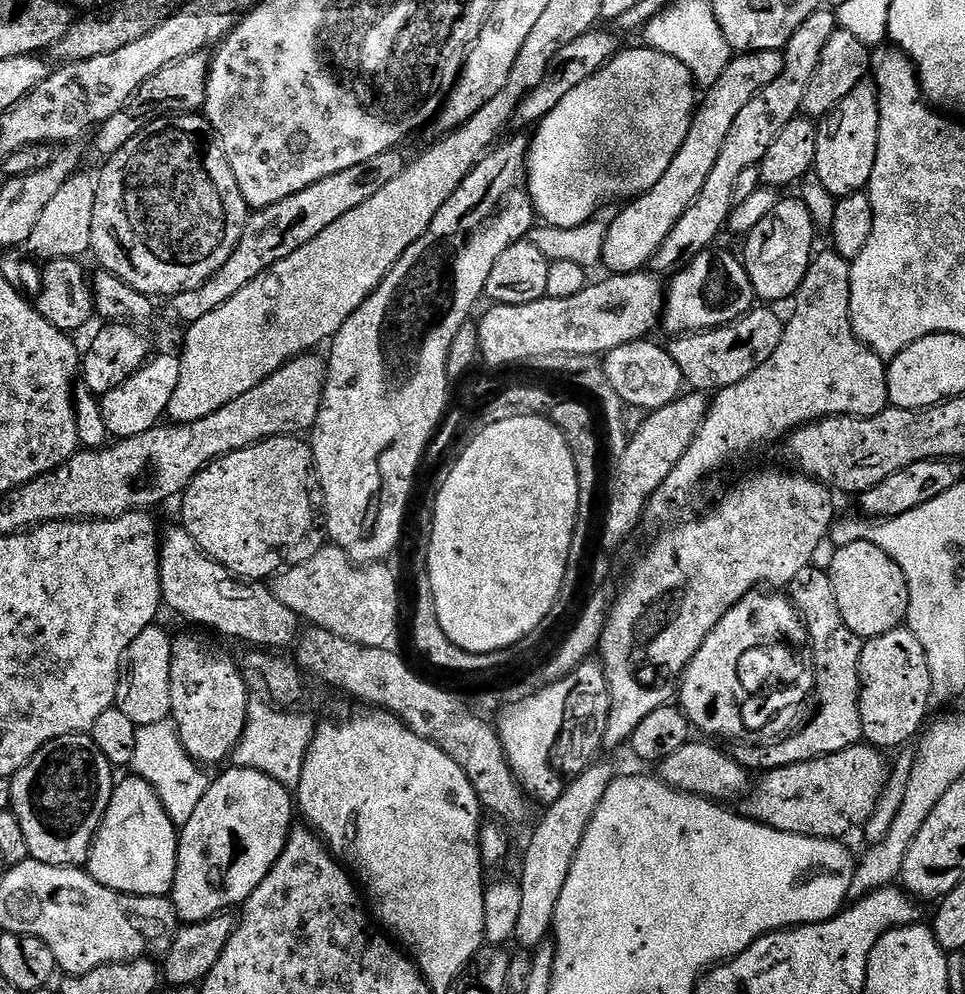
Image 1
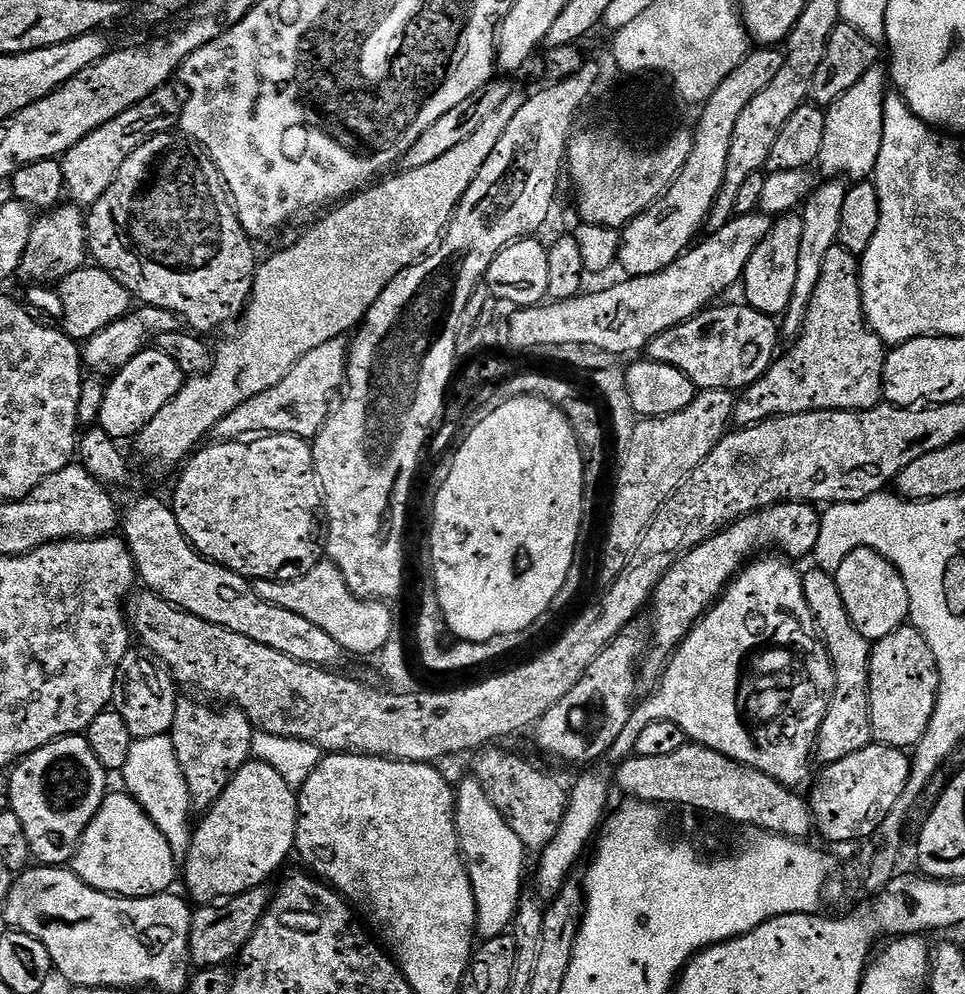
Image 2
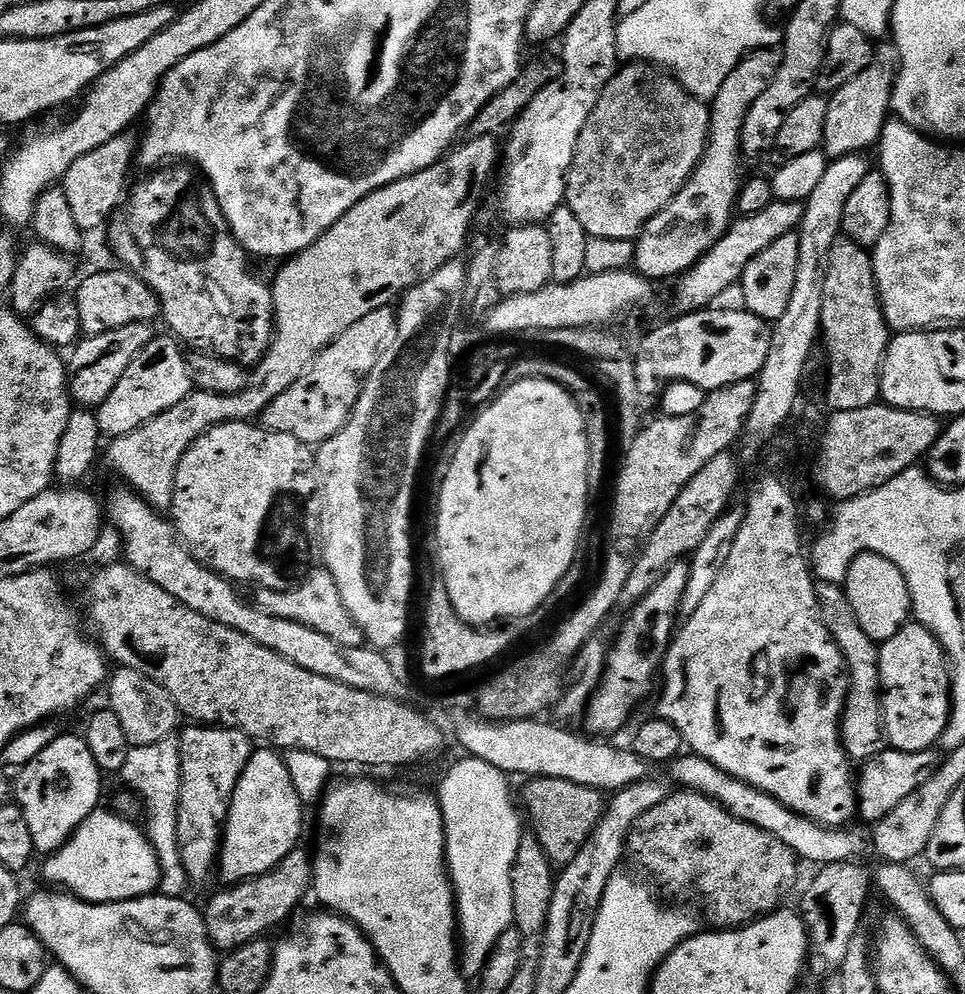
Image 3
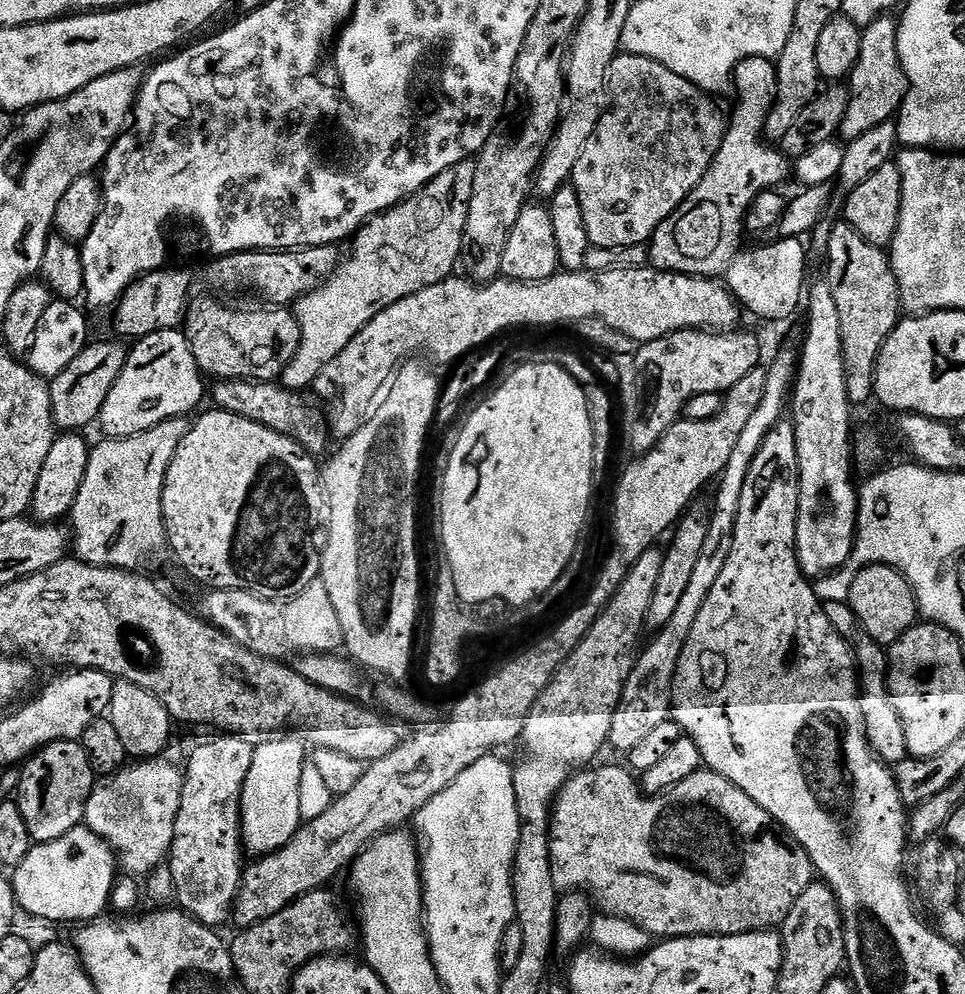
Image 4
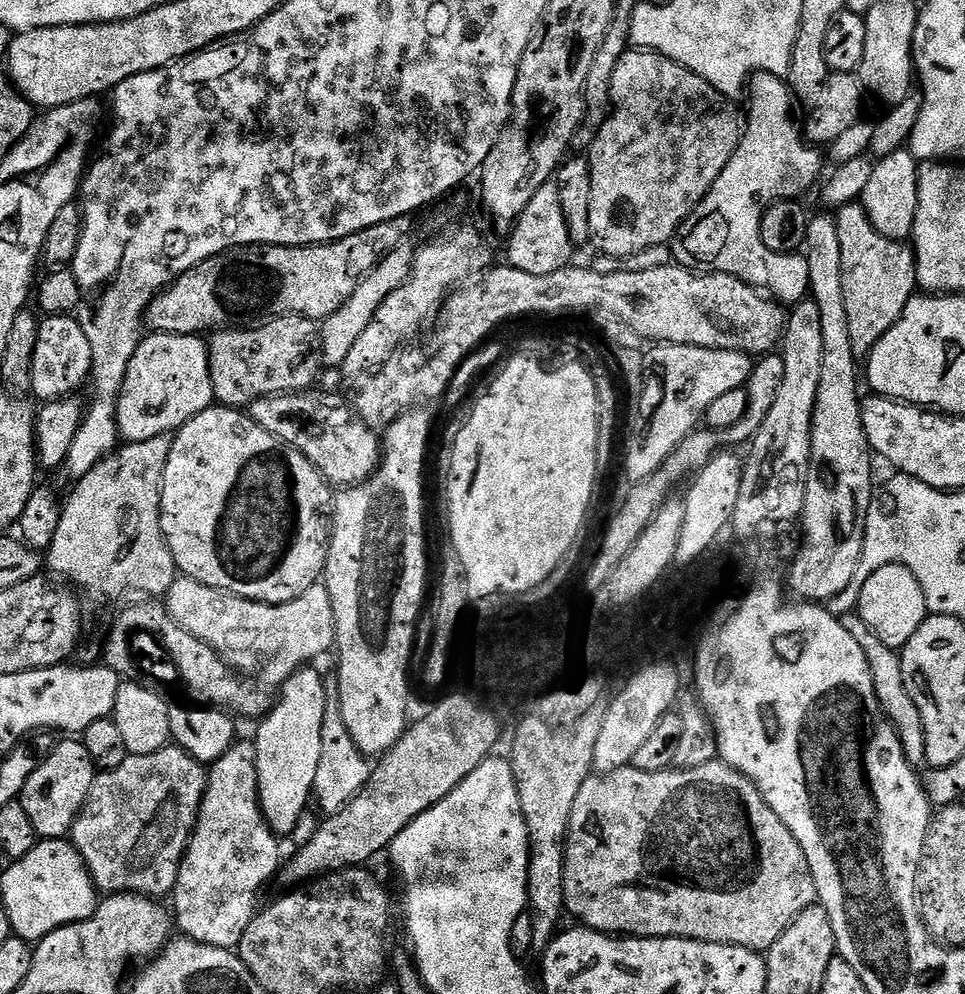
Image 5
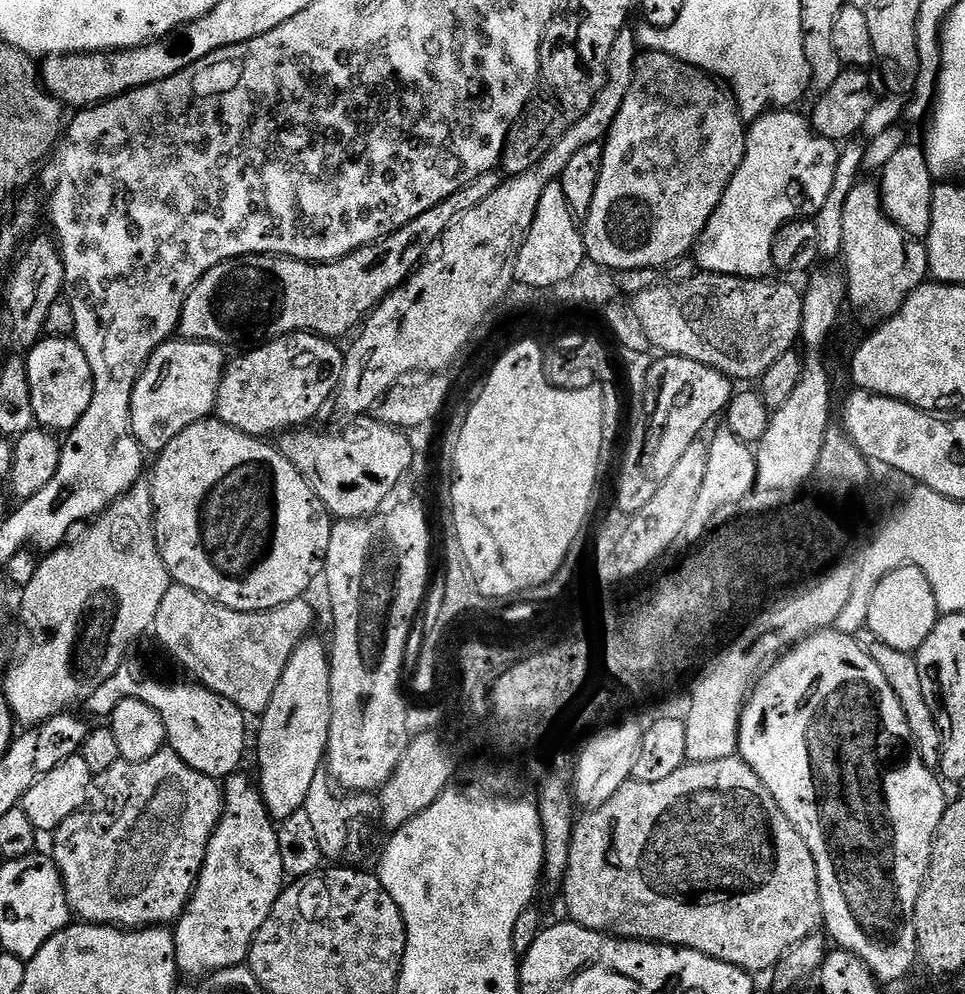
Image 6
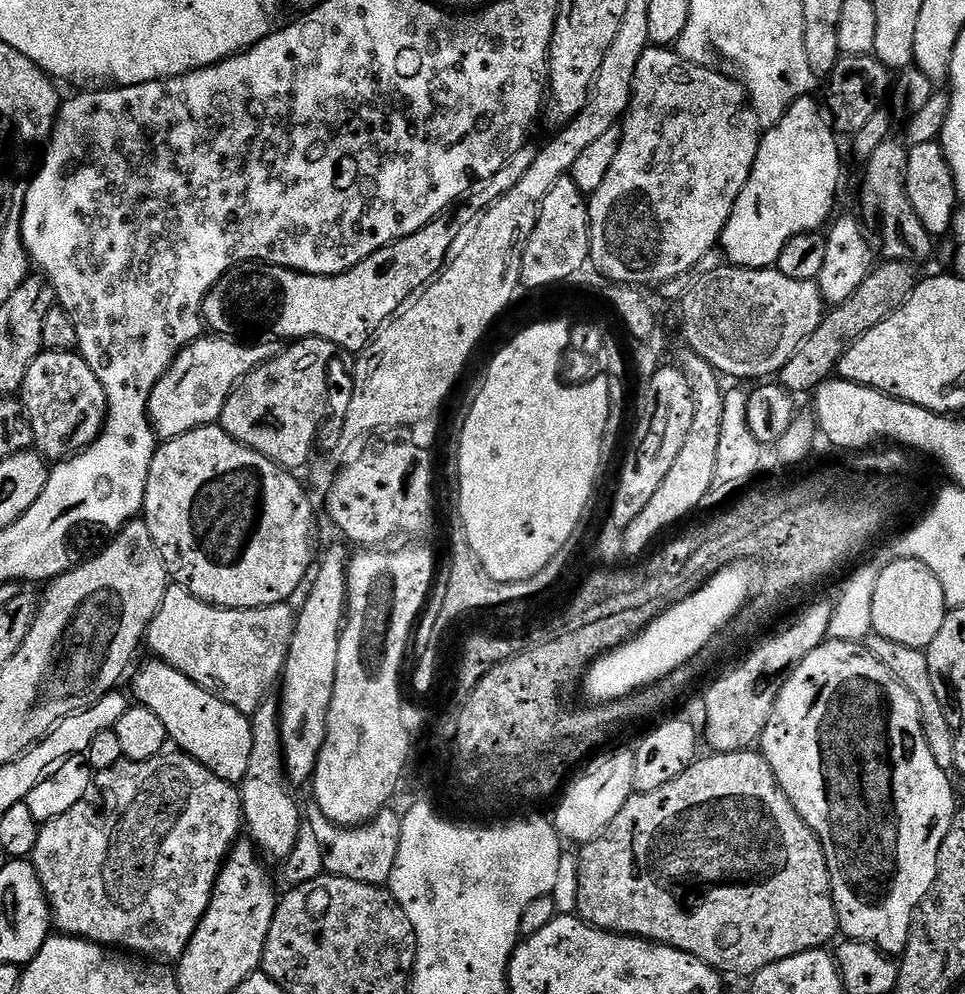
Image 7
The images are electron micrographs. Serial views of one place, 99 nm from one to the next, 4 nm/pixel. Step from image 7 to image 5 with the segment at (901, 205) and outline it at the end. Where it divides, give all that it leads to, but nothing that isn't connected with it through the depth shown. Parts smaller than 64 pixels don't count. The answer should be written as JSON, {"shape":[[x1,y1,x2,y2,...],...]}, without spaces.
{"shape":[[857,202,848,204,835,213,834,219,838,226,838,242,842,249,842,298,846,298,846,322,850,325,850,338,852,339,852,345,854,346,854,354,857,358,864,358,867,357,868,353,874,350,874,346,880,341,882,334,886,334,886,330,890,330,890,326,894,326,894,322,898,322,898,318,902,318,906,306,910,303,914,293,917,291,916,258,913,249,909,247,907,243,899,240,891,240,882,234,878,234,878,230,874,230,870,218,864,212,863,203]]}

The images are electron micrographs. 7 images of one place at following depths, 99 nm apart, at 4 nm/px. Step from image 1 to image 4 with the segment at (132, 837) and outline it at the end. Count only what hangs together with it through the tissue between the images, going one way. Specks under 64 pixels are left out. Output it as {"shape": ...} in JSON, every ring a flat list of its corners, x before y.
{"shape":[[81,826,54,842,33,846,30,854,26,854,26,858,11,873,10,879,21,913,29,912,30,915,37,916,40,920,49,920,52,924,79,925,81,922,95,922,107,913,104,911,109,911,112,890,118,883,116,872,118,873,116,853,87,826]]}

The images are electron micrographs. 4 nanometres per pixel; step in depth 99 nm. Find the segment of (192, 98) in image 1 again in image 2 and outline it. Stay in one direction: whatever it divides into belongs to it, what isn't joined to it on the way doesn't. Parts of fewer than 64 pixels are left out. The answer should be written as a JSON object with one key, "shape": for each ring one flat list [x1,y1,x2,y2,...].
{"shape":[[165,86,154,90,142,102,130,106,118,118,98,126,78,146,74,146,70,151,65,152,60,165,64,175,64,187,67,195,71,197,77,205,91,206,110,190,110,182,118,178,118,170,122,170,122,162,138,150,138,146,145,144,152,136,160,132,175,129,180,122,180,115,184,113,184,100,179,87]]}

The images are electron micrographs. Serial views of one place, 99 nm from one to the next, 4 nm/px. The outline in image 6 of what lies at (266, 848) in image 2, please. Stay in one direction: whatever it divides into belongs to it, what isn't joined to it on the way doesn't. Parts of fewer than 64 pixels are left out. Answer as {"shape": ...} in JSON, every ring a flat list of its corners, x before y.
{"shape":[[303,640,294,650,282,678,270,698,270,706,259,717,260,733,254,736,254,752,260,762,258,787,268,815,273,821,290,818,303,808,313,779,322,768,330,734,330,670,329,649,320,640]]}

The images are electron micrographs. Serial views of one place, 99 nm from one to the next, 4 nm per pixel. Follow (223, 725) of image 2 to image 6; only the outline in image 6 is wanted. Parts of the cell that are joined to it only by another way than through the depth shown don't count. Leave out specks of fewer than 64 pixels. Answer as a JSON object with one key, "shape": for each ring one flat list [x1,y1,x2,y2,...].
{"shape":[[244,775,229,776,223,781,224,812,206,846,206,858,202,862,196,888,188,900,188,907,174,925,176,967,183,975,185,972,188,976,203,978,223,968,241,967,248,959,258,930,262,930,262,922,270,918,274,902,278,902,286,887,277,825,268,815,257,781]]}

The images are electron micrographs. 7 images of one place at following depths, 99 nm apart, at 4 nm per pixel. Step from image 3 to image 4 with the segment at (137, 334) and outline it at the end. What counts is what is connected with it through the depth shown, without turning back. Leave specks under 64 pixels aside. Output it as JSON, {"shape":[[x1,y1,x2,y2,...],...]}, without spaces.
{"shape":[[89,343,82,355,61,376,51,381,52,413,57,429,76,434,84,430,80,428,88,428,91,424,93,427,99,421,102,406,106,406,106,398,110,390,114,390,114,382,118,374,122,374,128,354,129,349,120,344]]}

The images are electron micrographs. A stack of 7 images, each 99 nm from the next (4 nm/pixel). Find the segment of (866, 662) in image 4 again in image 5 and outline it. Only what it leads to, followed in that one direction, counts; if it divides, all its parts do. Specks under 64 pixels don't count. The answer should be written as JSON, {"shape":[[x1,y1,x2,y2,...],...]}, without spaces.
{"shape":[[848,614,843,617,846,630,854,637,854,642,862,646,862,654,870,662,870,674,874,678,874,690,878,694,880,709,884,711,884,718,891,724,902,742,902,750,910,762,910,766,920,770,927,765,926,732,922,726,922,714,918,714,918,706,914,706,914,698,910,698,910,690,906,690,906,682,902,682,902,662,897,649,878,642,878,634,874,634,860,620,859,615]]}

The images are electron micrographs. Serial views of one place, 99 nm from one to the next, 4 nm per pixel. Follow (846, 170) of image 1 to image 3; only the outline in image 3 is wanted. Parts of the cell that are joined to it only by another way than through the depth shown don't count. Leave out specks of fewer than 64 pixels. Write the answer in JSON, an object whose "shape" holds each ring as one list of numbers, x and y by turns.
{"shape":[[884,42,873,51,870,66,866,66,866,70,858,74,858,78,850,78,846,86,831,93,822,145,822,151,827,157,864,154,869,151,867,148,875,149,879,145,884,123,888,121,892,112,892,91,898,73,900,73,900,55,896,45]]}

